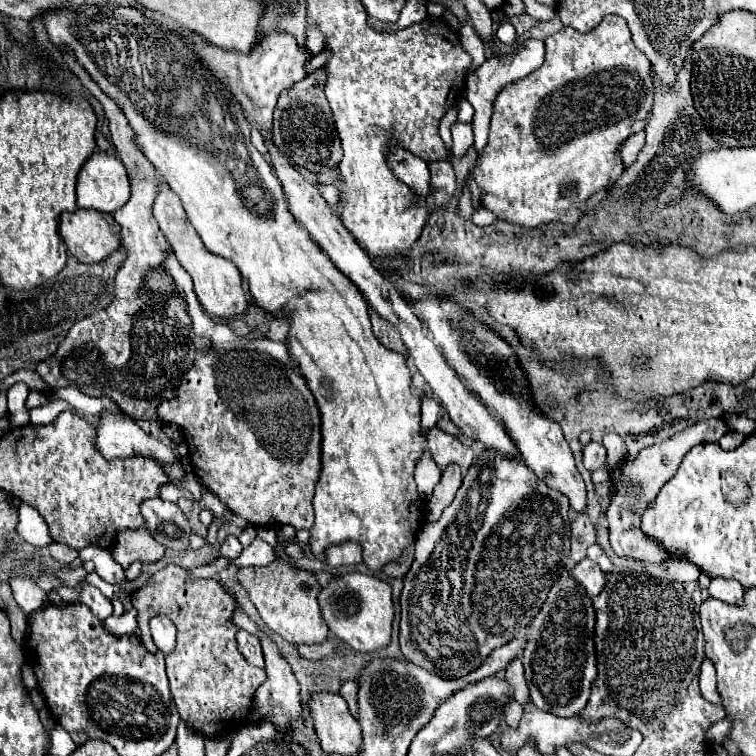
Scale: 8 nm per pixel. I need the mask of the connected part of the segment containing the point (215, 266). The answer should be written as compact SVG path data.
M162 181L160 185L160 193L154 201L154 217L162 229L162 233L166 235L168 243L172 245L174 255L178 257L180 265L188 271L188 275L194 281L194 293L204 309L206 315L220 319L220 321L232 321L240 315L244 315L248 311L248 297L244 291L244 283L242 283L242 275L236 269L236 265L220 255L210 253L204 243L200 241L200 237L196 235L194 227L190 225L186 211L182 207L180 197Z

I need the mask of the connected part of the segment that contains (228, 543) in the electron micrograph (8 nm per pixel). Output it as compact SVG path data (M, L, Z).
M228 535L226 541L224 541L222 547L220 547L220 553L222 553L226 559L236 559L236 557L240 557L240 553L242 553L242 545L240 545L238 537Z

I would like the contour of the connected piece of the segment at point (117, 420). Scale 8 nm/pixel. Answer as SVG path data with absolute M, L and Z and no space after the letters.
M112 411L100 413L92 445L106 459L142 455L142 457L154 457L162 463L174 461L174 453L170 447L146 435L136 425L136 421L124 417L124 413L112 413Z

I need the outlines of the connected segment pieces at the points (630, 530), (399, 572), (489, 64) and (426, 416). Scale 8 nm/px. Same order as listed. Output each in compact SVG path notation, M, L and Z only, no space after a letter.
M708 419L708 421L700 421L680 433L676 433L672 439L646 447L640 451L638 459L628 465L622 463L614 473L612 473L612 493L614 499L608 505L606 511L606 519L608 519L608 529L610 529L610 545L614 549L616 555L620 557L632 557L632 559L640 559L646 563L664 563L668 559L676 559L670 557L668 553L664 553L664 549L648 539L642 529L640 529L640 513L644 511L644 499L650 499L650 495L658 495L660 487L670 481L676 475L676 463L678 459L684 457L684 453L688 453L688 449L692 449L694 445L700 445L704 439L700 437L722 437L728 431L726 423L722 419Z
M408 549L406 551L406 555L404 555L404 559L402 559L402 563L388 563L386 567L384 567L384 573L388 575L388 577L392 577L392 579L402 579L404 575L406 575L406 571L410 569L410 561L412 561L414 557L412 557L412 549Z
M528 39L520 49L518 53L514 55L506 55L502 59L488 59L484 61L478 69L474 69L468 79L466 79L466 99L472 103L474 107L474 119L472 119L472 125L474 125L474 149L476 153L482 153L482 149L486 147L486 141L488 141L488 129L490 129L490 115L492 115L492 103L496 99L496 95L500 93L500 89L516 79L522 79L526 77L528 73L532 73L534 69L538 69L540 65L544 63L544 43L538 41L538 39Z
M424 395L422 397L422 427L426 431L432 429L440 417L442 417L442 405L436 399Z

